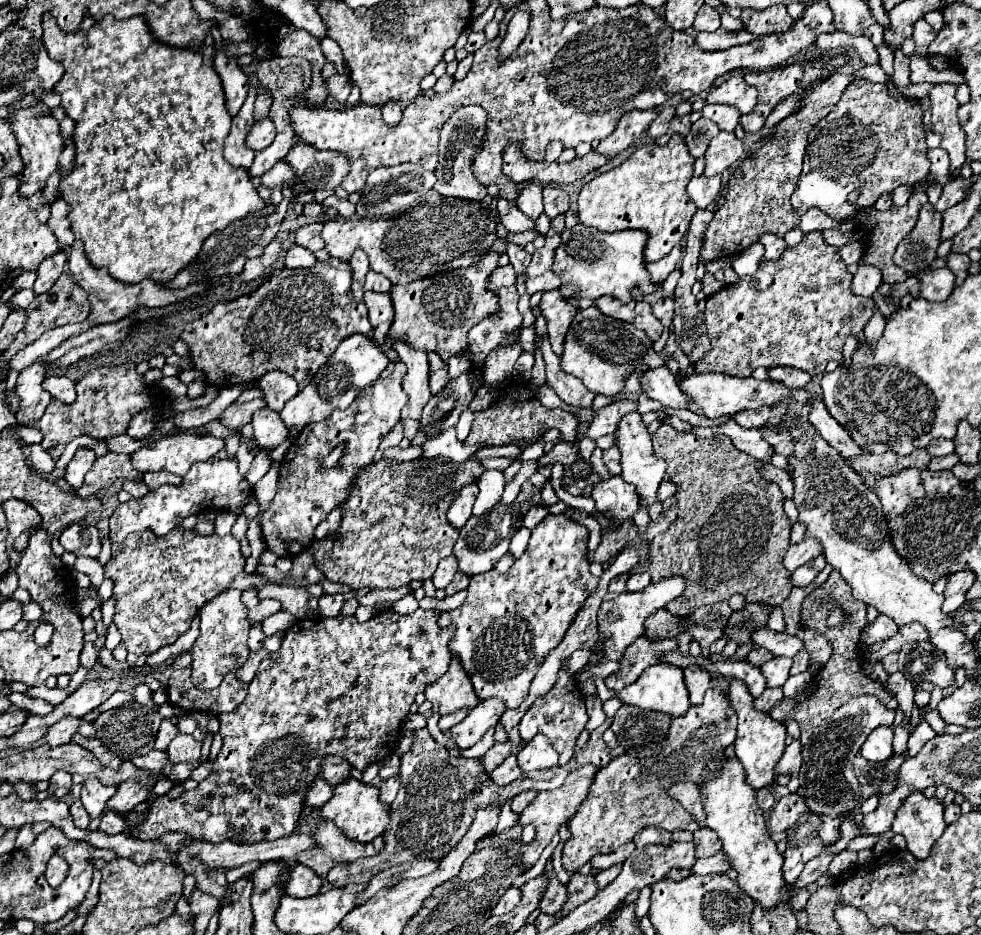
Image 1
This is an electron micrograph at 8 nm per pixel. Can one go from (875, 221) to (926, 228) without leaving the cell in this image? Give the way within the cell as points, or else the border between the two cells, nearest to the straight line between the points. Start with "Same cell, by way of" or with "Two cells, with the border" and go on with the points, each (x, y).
Two cells, with the border (909, 275), (906, 270), (894, 264), (893, 257), (902, 240), (905, 240), (905, 237), (917, 224), (920, 210), (929, 204)

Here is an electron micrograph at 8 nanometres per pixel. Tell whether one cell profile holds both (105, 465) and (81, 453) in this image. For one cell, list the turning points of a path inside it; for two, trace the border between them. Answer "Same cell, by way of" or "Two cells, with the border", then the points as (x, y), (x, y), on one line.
Two cells, with the border (76, 490), (78, 490), (78, 488), (82, 486), (85, 475), (90, 471), (90, 468), (92, 468), (95, 459), (97, 458)

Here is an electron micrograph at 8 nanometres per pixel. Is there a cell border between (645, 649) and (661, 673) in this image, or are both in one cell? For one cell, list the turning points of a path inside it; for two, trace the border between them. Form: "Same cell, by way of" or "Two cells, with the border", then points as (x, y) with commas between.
Two cells, with the border (605, 679), (605, 685), (610, 690), (622, 691), (626, 686), (635, 682), (648, 666), (664, 662)

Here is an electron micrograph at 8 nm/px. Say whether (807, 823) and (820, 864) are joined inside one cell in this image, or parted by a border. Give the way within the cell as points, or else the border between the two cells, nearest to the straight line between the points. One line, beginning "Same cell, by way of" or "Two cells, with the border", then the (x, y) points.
Two cells, with the border (795, 885), (804, 866), (826, 848)

